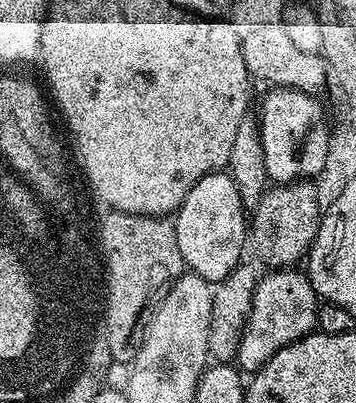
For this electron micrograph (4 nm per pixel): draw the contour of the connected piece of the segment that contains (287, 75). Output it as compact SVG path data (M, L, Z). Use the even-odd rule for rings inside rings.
M282 22L277 23L256 23L250 28L251 31L242 36L243 56L247 66L247 74L252 80L264 79L271 83L272 88L291 87L295 91L309 91L319 93L319 90L327 83L329 68L322 56L302 47L300 40L290 35L283 28ZM299 43L301 44L299 44Z

